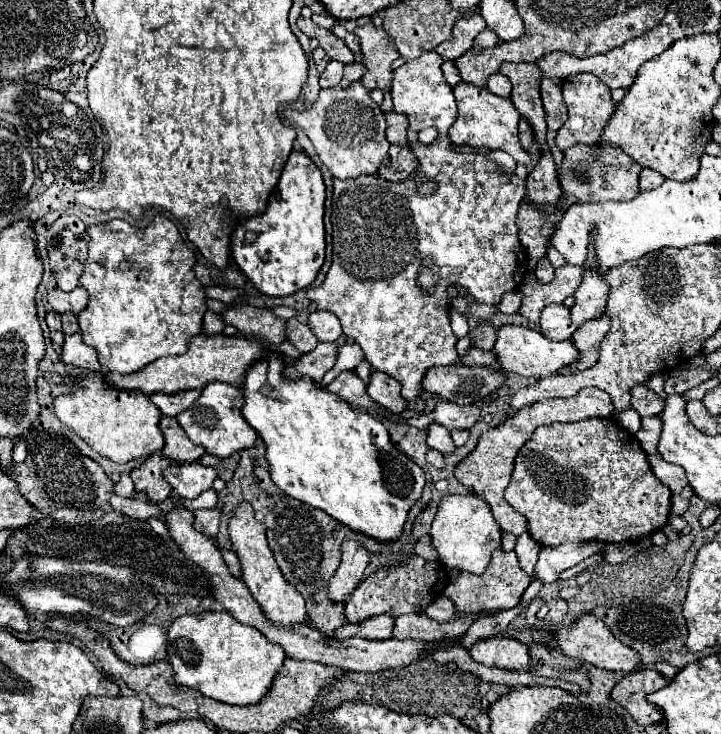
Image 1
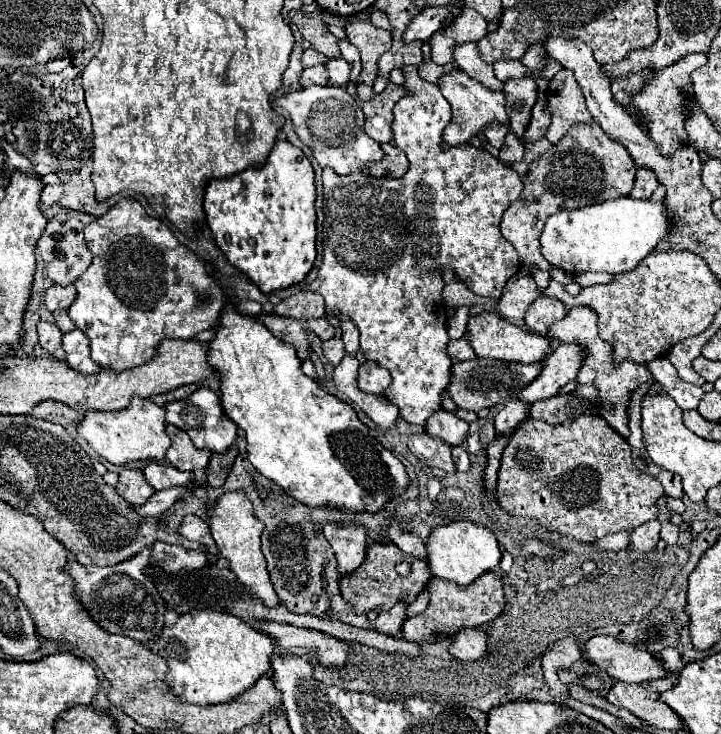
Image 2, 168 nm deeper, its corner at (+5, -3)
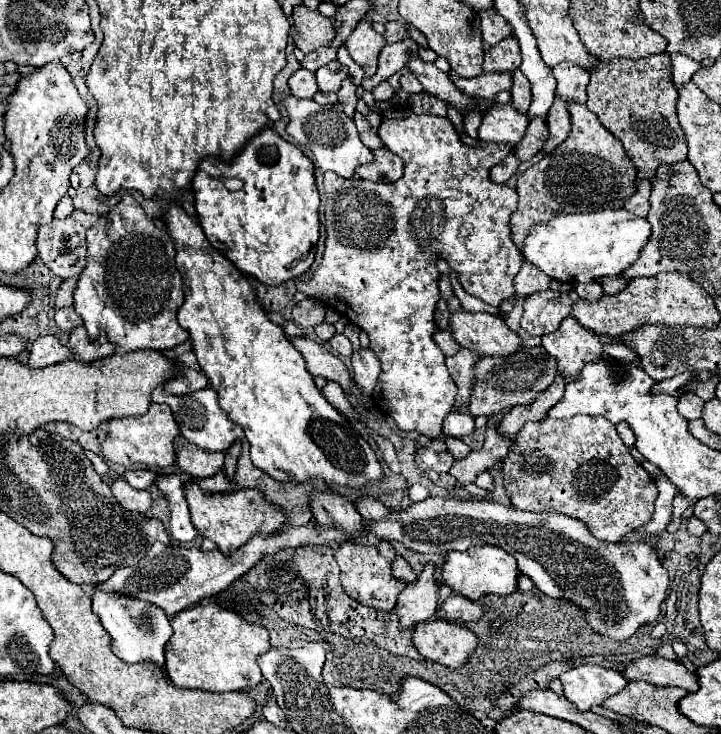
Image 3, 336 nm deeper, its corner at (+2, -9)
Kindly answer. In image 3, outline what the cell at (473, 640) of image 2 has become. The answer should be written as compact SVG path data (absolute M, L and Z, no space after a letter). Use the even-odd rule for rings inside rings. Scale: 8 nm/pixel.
M442 619L426 621L416 625L414 647L436 663L442 663L450 669L462 667L474 649L478 647L478 637L464 625L452 625Z

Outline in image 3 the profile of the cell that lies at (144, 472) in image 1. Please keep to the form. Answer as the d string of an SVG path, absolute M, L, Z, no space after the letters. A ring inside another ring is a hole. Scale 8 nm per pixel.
M116 479L112 485L112 493L114 493L116 501L128 511L146 513L152 507L152 495L148 491L134 489L132 485L126 483L126 479Z

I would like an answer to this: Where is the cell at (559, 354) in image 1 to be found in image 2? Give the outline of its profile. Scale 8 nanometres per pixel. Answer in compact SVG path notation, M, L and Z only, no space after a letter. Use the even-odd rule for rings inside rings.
M481 311L477 315L469 315L467 321L467 335L469 335L469 345L473 347L477 357L485 359L503 359L503 361L521 361L521 363L537 363L545 359L545 353L549 349L549 339L535 335L531 331L525 331L503 317L497 317L495 313Z

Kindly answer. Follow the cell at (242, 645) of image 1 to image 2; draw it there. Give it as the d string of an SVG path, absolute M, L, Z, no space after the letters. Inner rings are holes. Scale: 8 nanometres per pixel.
M199 609L179 615L173 627L165 627L157 641L157 649L169 665L167 679L171 691L181 697L181 701L215 705L231 701L269 671L273 641L241 617Z

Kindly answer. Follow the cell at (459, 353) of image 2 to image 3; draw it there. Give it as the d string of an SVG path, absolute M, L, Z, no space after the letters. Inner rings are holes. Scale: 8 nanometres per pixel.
M436 331L434 333L434 341L438 343L438 347L444 351L446 357L452 357L460 351L460 345L452 339L452 335L448 331Z

